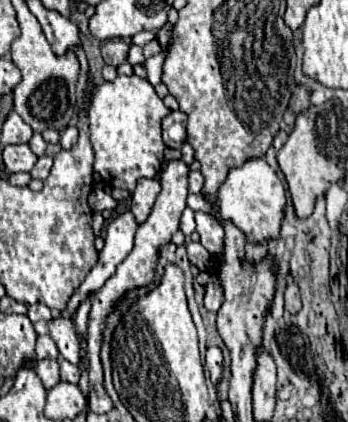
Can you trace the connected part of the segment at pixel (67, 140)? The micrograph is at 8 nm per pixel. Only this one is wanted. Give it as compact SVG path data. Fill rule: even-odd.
M68 126L68 128L60 134L60 146L62 146L64 150L72 148L72 146L76 144L76 140L78 140L78 130L76 130L74 126Z

